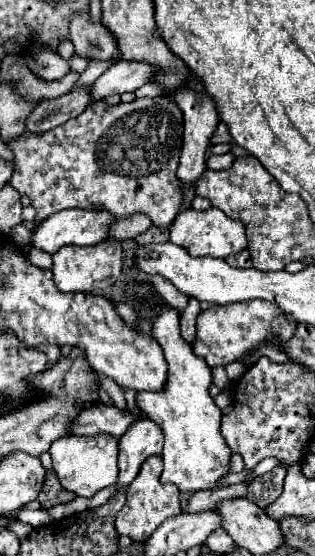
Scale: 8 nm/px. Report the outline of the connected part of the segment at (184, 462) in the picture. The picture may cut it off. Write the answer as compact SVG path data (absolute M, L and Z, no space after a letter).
M158 300L154 302L158 312L152 316L152 336L164 350L168 378L160 392L138 392L136 406L144 412L146 418L156 422L166 436L162 452L162 484L176 484L184 494L214 488L216 482L228 472L232 452L226 448L226 442L220 436L222 412L214 404L214 398L208 394L212 384L212 370L208 368L206 360L194 356L192 346L180 336L178 310L160 304Z

